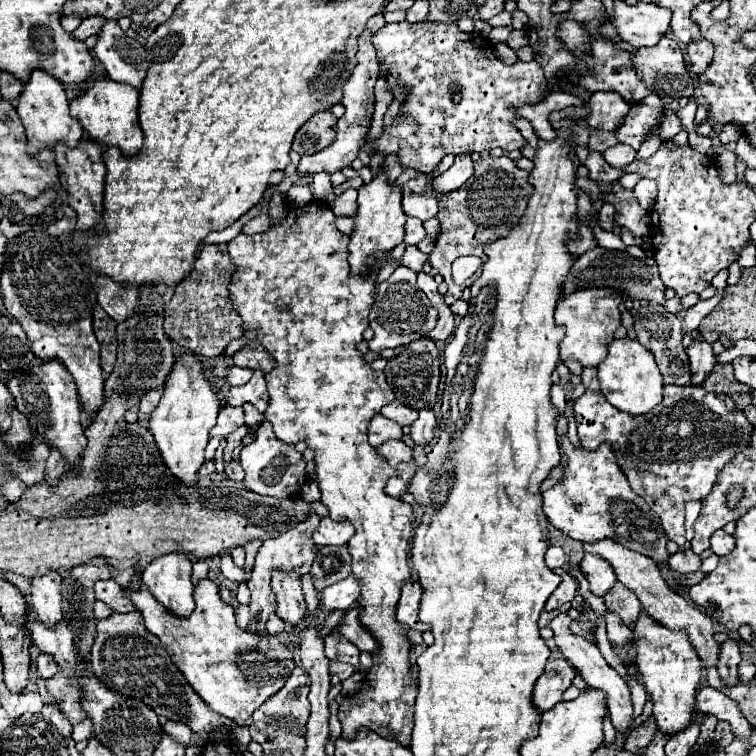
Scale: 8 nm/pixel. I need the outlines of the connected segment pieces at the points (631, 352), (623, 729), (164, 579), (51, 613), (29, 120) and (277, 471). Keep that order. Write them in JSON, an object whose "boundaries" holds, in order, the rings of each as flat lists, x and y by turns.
{"boundaries":[[[621,338,613,340,607,346,607,356,599,362,599,382,601,392,609,404,627,412,627,414,647,414,663,400,663,378,655,364,653,354,641,346,637,340]],[[561,612,561,614,557,614,551,622,549,622,549,626,553,628,553,632,555,632,555,644,559,646,559,650,563,652,563,656,565,656,565,660,567,662,571,662,571,666,581,674,581,678,587,682,587,686,591,686,591,688,599,688,599,690,603,690,605,694,607,694,607,702,609,702,609,714,611,714,611,722,613,722,613,726,615,726,615,730,619,730,621,734,627,734,629,732,629,728,631,728,631,724,633,724,633,706,631,706,631,698,629,698,629,686,627,686,627,682,605,662,605,658,601,656,601,652,599,652,599,648,593,644,593,642,589,642,587,638,581,638,581,636,575,636,573,632,569,632,569,628,565,628,565,626,569,626,569,624,559,624,557,620,571,620,565,612]],[[173,552,155,558,143,570,147,590,171,614,189,616,195,608,191,584,191,560,183,552]],[[49,572,47,576,33,578,29,598,37,612,37,618,47,626,57,626,63,620,63,596,61,596,61,574]],[[33,70,29,82,23,86,23,94,17,100,17,114,25,126,27,136,27,154,35,156,43,148,53,148,59,142,75,148,83,138,83,128,75,118,69,116,69,100,65,96,65,88,53,76,43,70]],[[263,422,255,432,255,440,251,444,243,446,243,450,239,454,239,464,245,470,243,488,249,492,255,492,255,494,261,494,261,496,291,498,291,496,299,494,303,484,307,482,303,456,295,450,295,446,279,442,279,438,275,438,269,422]]]}

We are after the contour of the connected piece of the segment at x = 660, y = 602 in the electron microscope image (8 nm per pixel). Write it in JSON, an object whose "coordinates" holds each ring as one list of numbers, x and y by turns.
{"coordinates":[[599,540,595,543,584,543,583,550,586,553,599,554,601,558,605,558,611,568,615,570,617,574,617,580,623,582,629,590,633,590,639,598,639,602,643,604,643,610,653,618,657,620,659,624,671,628,671,630,685,630,689,634,689,642,693,644,693,648,697,650,699,658,703,660,705,668,709,666,715,666,717,664,717,658,719,658,719,642,715,642,715,624,711,622,711,618,707,614,703,614,699,608,695,608,695,604,689,604,683,596,679,596,677,592,673,592,667,582,661,578,661,572,657,568,657,564,639,554,639,552,633,552,633,550,627,550,625,546,617,544,615,540]]}

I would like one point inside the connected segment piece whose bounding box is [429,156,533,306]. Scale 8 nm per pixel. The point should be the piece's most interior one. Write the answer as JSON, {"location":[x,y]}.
{"location":[490,202]}

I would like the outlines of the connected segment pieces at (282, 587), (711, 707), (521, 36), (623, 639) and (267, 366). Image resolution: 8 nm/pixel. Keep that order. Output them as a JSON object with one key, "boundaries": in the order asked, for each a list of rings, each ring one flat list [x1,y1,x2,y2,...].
{"boundaries":[[[277,570,273,574,273,590,277,594,277,616,291,626,297,626,305,620,307,610,303,602,303,590,299,586,297,574,283,574]],[[705,686,705,688,699,690,699,694,697,694,697,712,711,714,719,720,729,722,731,732,737,738,745,738,753,730,753,726,747,722,747,718,739,710,739,706,735,706,735,702,731,702,731,698,727,698,723,692,719,692,711,686]],[[513,30,513,34,507,38,505,44,509,48,513,48,513,50,519,50,521,46,527,46,527,34,525,34,525,30]],[[605,612,605,622,607,622,607,634,613,646,625,646,631,642,631,628,625,626,623,622,619,622,619,616]],[[249,344,249,346,245,346,243,350,235,352,233,364,241,366,241,368,271,372,271,368,273,368,275,362,269,358,269,354,263,350,261,344]]]}

